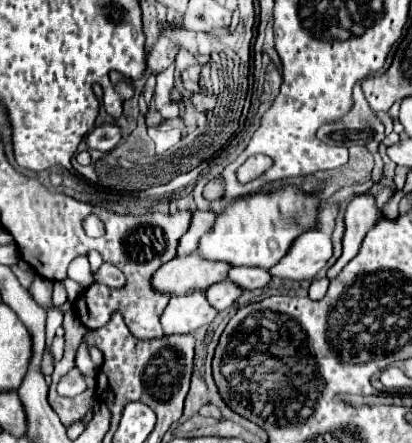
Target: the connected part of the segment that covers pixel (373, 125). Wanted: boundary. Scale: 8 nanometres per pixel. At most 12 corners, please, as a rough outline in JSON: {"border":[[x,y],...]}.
{"border":[[360,83],[348,115],[318,129],[328,145],[384,139],[384,125],[370,111]]}

